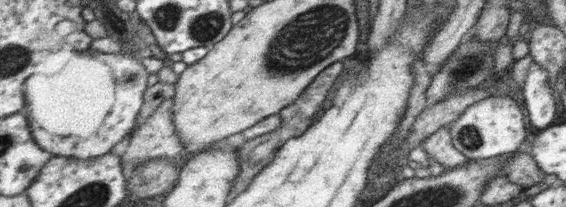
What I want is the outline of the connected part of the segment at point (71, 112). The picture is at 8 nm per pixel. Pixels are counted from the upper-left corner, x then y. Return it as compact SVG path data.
M93 49L85 51L59 51L51 53L47 63L39 63L37 75L25 83L25 111L36 142L45 151L77 159L100 158L113 151L117 143L130 137L140 125L139 117L145 103L145 92L151 74L133 51L103 53Z

